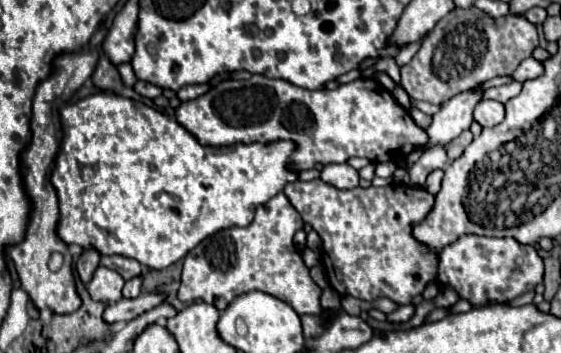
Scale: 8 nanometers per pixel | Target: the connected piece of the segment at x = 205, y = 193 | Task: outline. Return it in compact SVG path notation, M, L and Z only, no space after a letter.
M95 93L89 95L77 103L65 105L61 109L61 123L63 123L63 145L61 151L57 155L55 161L55 169L53 169L53 177L51 183L57 189L59 195L59 213L61 213L61 221L57 227L57 235L67 243L77 243L83 249L97 249L99 255L123 255L123 257L131 257L137 259L141 265L147 265L153 270L162 270L169 267L171 263L179 261L181 257L187 255L187 251L191 251L197 243L201 243L205 237L221 231L221 229L229 229L229 227L247 227L253 221L255 215L255 207L263 205L265 201L269 201L271 197L275 197L277 193L281 193L285 189L287 183L293 183L299 179L299 173L291 167L291 157L293 151L297 149L297 145L293 141L271 141L271 143L241 143L241 145L229 145L229 147L209 147L209 145L201 145L197 141L197 137L193 137L193 133L189 133L183 125L179 125L175 119L171 119L165 113L159 113L157 109L141 103L141 101L133 101L115 93Z

